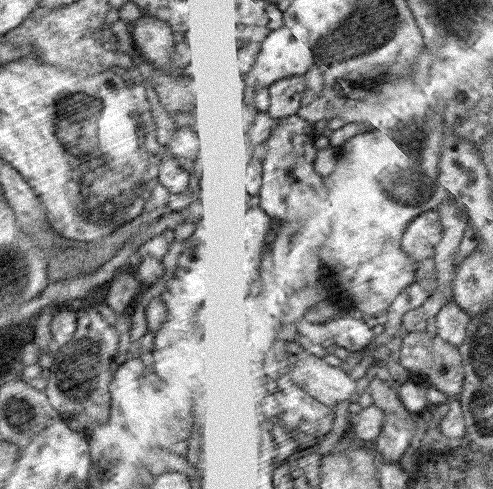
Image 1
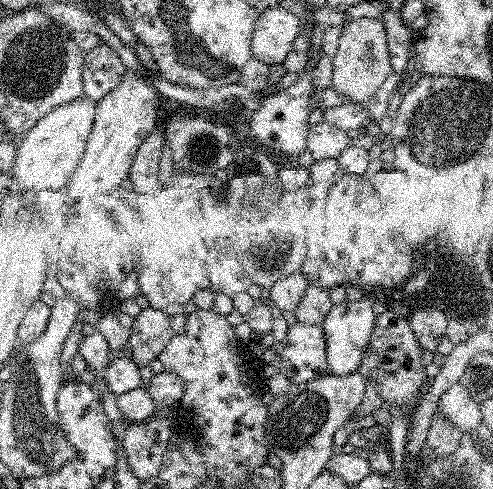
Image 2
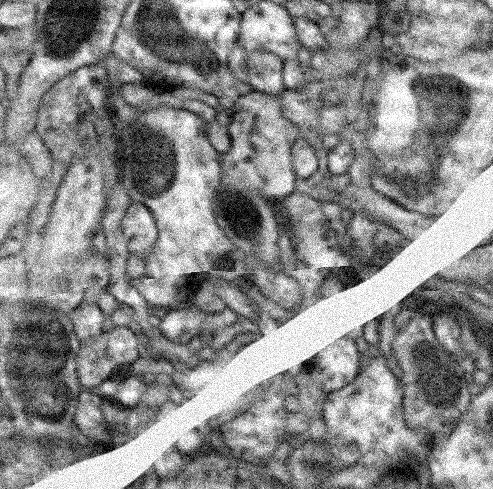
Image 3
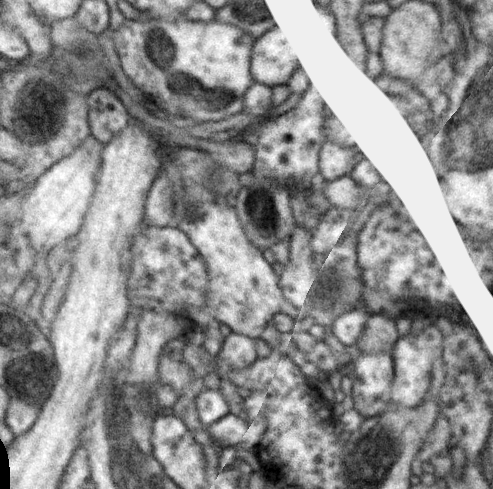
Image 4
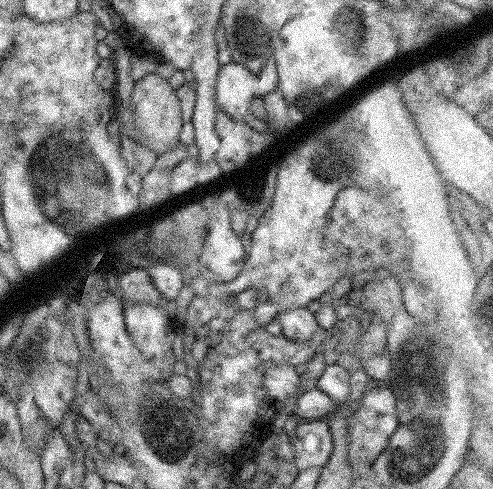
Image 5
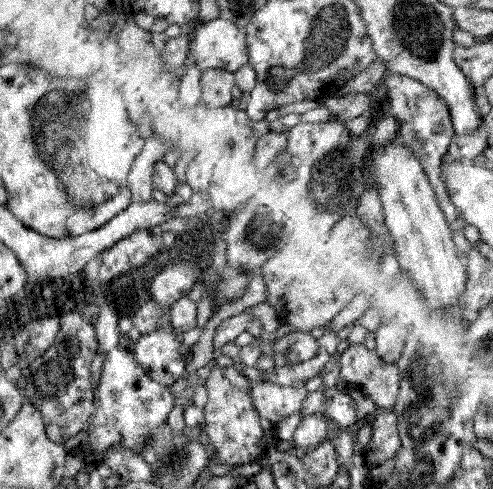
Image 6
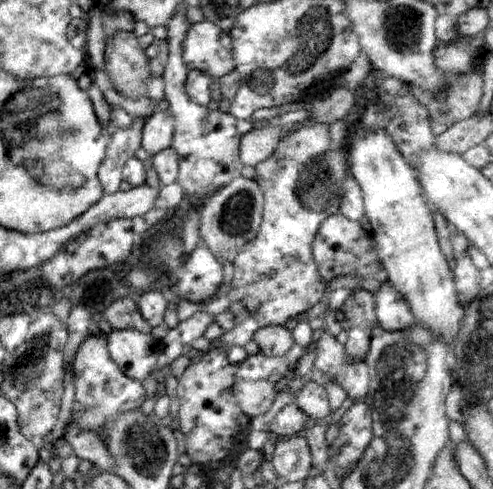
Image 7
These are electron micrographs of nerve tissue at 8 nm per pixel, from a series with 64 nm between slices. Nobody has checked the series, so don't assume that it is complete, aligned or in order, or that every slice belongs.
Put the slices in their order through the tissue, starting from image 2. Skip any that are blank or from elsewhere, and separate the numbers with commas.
2, 4, 5, 7, 6, 3, 1

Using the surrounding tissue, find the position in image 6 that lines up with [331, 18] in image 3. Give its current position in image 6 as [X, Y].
[153, 33]

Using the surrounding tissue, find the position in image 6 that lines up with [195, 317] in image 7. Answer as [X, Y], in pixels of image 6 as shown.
[222, 325]

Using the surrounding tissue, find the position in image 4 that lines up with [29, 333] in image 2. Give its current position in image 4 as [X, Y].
[116, 370]

